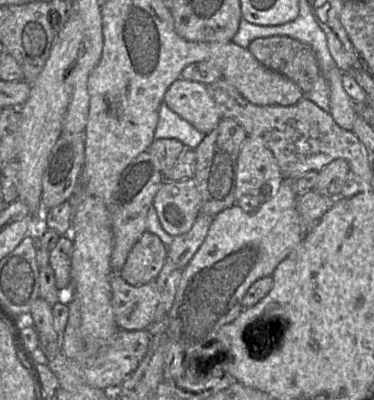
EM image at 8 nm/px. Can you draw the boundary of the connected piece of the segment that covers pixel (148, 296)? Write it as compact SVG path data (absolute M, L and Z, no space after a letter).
M112 273L110 285L111 304L118 328L126 331L147 330L154 321L160 301L157 282L132 286L119 273Z

